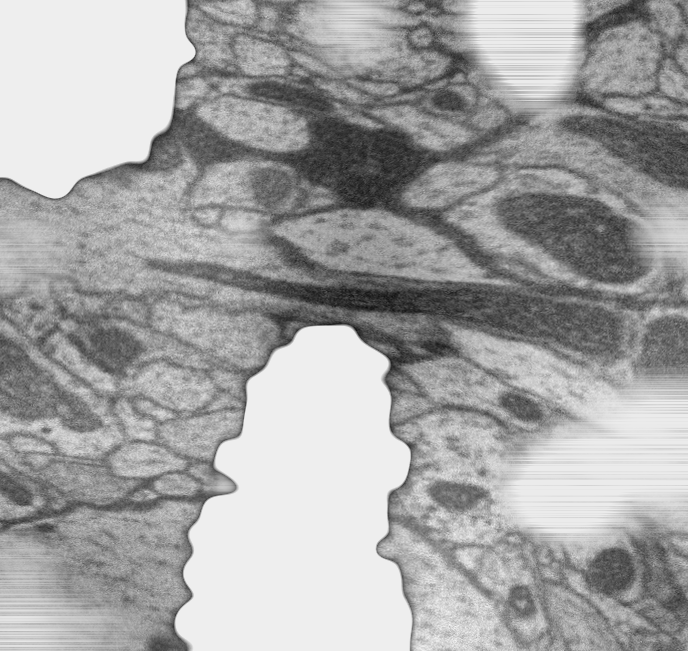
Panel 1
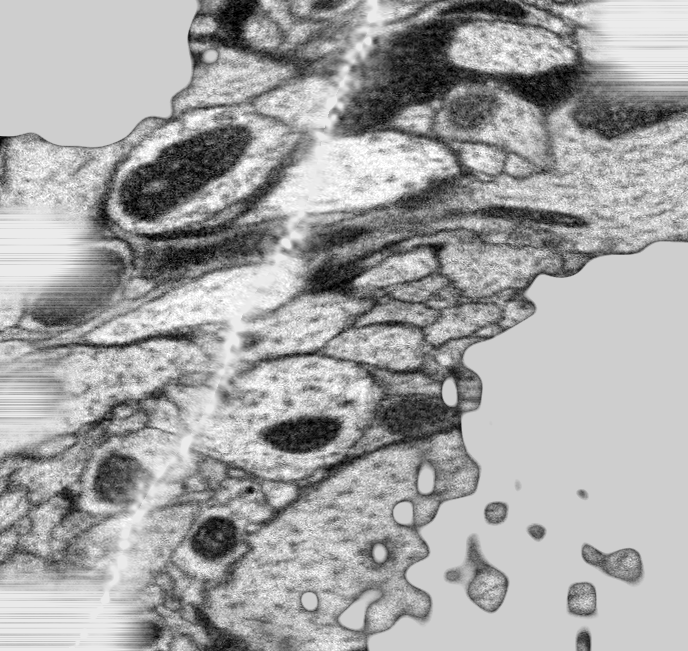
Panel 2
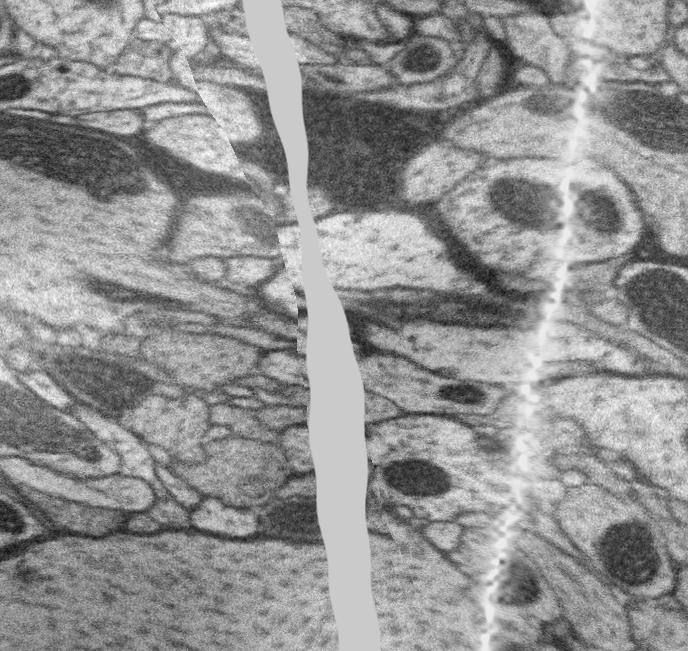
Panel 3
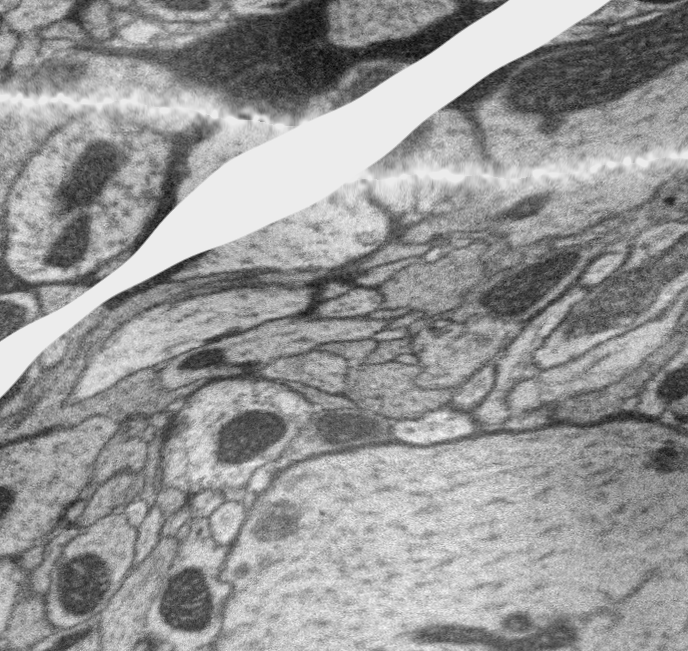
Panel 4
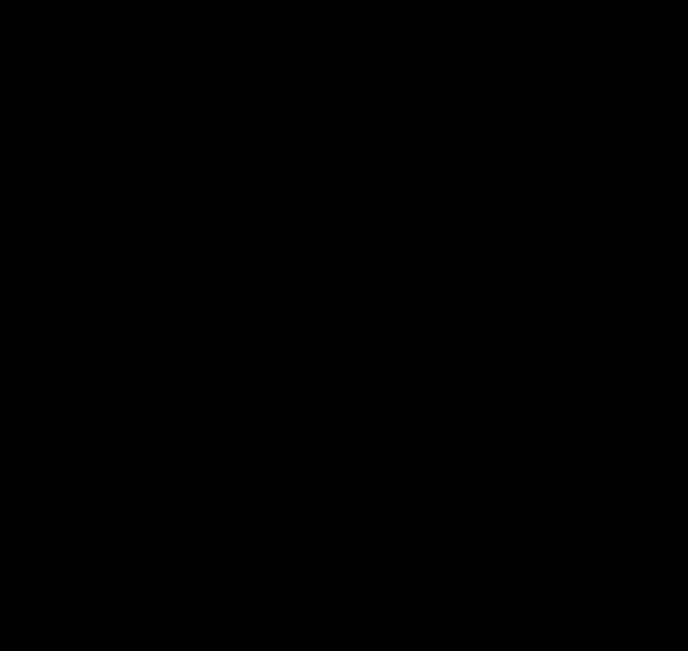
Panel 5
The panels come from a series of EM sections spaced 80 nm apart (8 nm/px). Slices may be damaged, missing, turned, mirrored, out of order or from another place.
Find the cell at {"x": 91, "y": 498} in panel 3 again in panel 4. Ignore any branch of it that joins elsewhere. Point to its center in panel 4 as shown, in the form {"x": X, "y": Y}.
{"x": 610, "y": 361}

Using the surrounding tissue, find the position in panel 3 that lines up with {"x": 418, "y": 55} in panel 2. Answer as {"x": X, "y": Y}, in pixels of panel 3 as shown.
{"x": 324, "y": 127}

